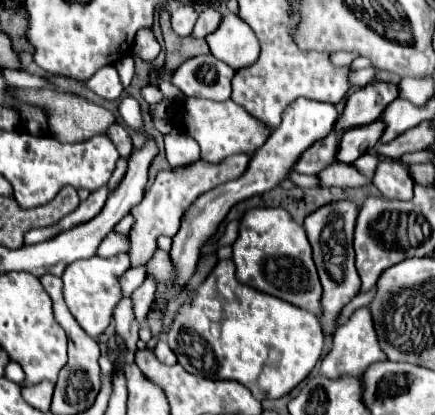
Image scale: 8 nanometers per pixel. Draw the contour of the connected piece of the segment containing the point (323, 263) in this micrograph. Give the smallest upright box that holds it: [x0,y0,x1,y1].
[305,201,361,353]

